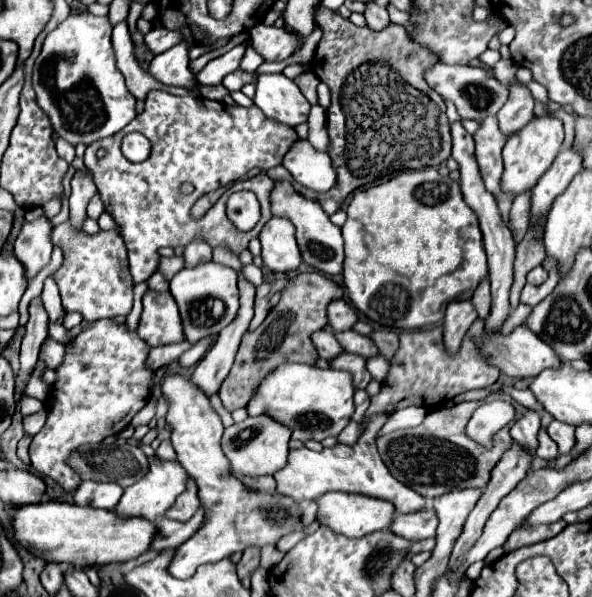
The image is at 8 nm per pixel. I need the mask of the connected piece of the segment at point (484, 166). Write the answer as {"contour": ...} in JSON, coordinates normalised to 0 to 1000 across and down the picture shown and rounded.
{"contour":[[[838,193],[821,196],[807,219],[801,223],[801,236],[804,236],[804,273],[814,293],[814,303],[821,310],[821,317],[841,333],[841,347],[845,357],[851,363],[851,370],[858,374],[858,353],[865,347],[865,330],[851,327],[845,320],[845,263],[848,263],[848,246],[851,240],[861,233],[861,226],[851,226],[841,213],[841,199]]]}

